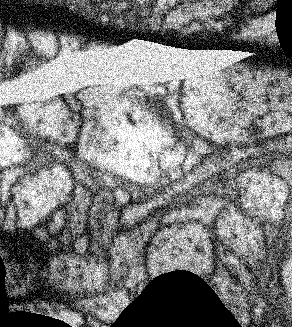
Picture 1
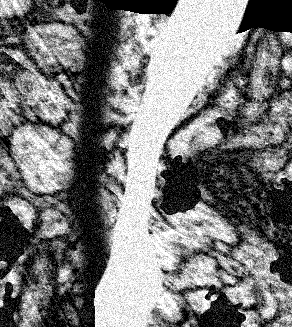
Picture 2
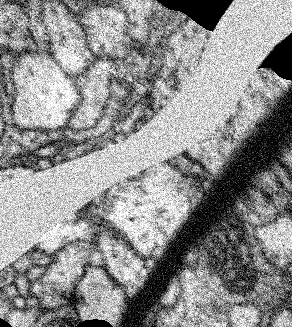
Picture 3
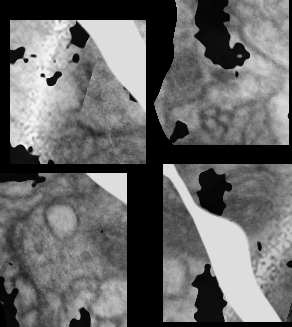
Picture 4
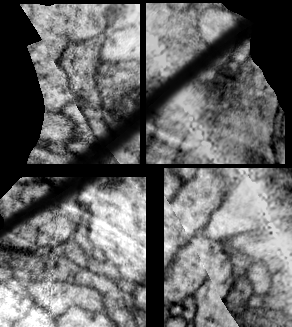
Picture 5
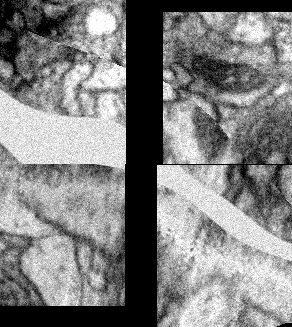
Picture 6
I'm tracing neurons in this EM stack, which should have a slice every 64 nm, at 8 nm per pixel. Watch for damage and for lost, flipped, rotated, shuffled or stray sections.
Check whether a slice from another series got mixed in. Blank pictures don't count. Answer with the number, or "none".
none

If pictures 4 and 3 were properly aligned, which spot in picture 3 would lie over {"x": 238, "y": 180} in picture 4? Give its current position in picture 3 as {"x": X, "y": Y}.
{"x": 261, "y": 213}

